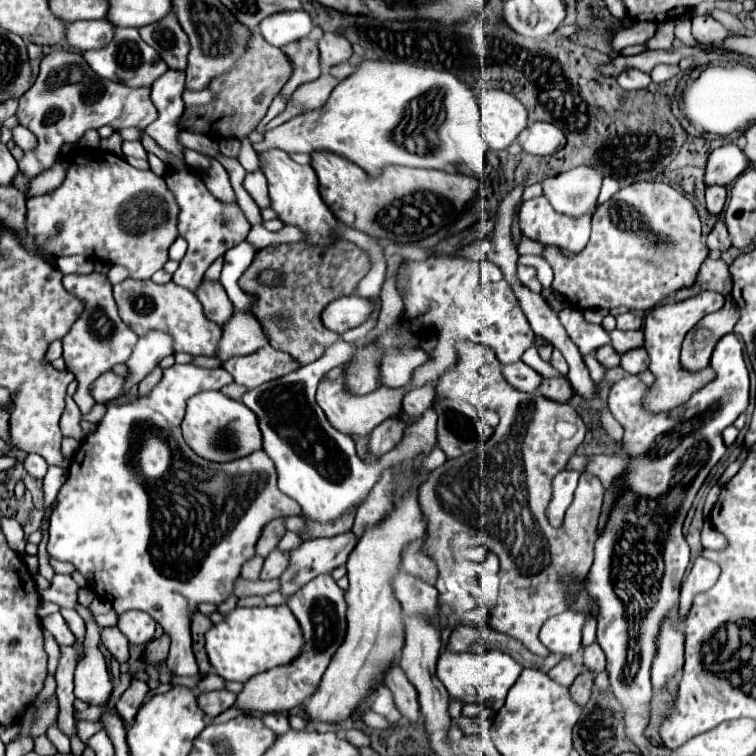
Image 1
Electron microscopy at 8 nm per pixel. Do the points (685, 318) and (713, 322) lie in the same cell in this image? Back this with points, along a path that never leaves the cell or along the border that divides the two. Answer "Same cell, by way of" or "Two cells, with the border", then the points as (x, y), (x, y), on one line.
Two cells, with the border (681, 358), (681, 346), (685, 336), (708, 313), (721, 309), (725, 303), (725, 296)

